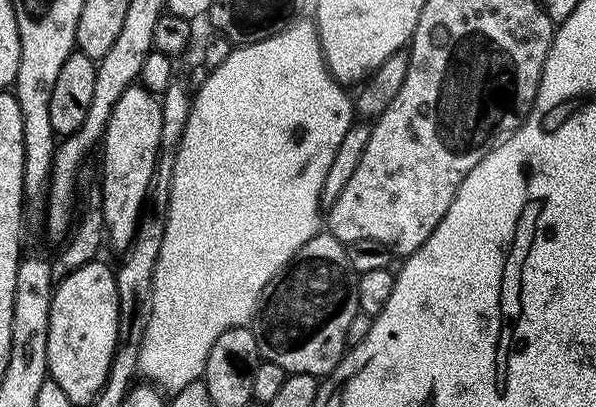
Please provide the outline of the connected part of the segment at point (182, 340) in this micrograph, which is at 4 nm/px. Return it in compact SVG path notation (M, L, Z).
M295 20L263 41L231 48L228 59L209 70L205 74L206 82L199 87L198 93L196 89L193 94L188 127L178 148L170 188L170 204L164 213L166 230L154 272L152 319L148 319L148 327L144 331L144 339L138 352L138 373L146 376L147 378L143 378L159 390L177 391L188 387L188 383L199 380L206 372L206 360L208 351L212 351L212 343L216 343L216 339L220 339L224 331L245 326L253 318L254 310L258 307L258 296L262 294L264 287L294 258L296 251L300 251L300 247L304 247L304 243L308 243L308 239L312 239L319 232L318 213L320 214L324 175L328 175L328 167L332 167L332 158L336 156L344 135L348 135L350 126L355 124L356 110L351 94L346 94L342 90L345 88L330 74L318 42L315 22L302 20Z

